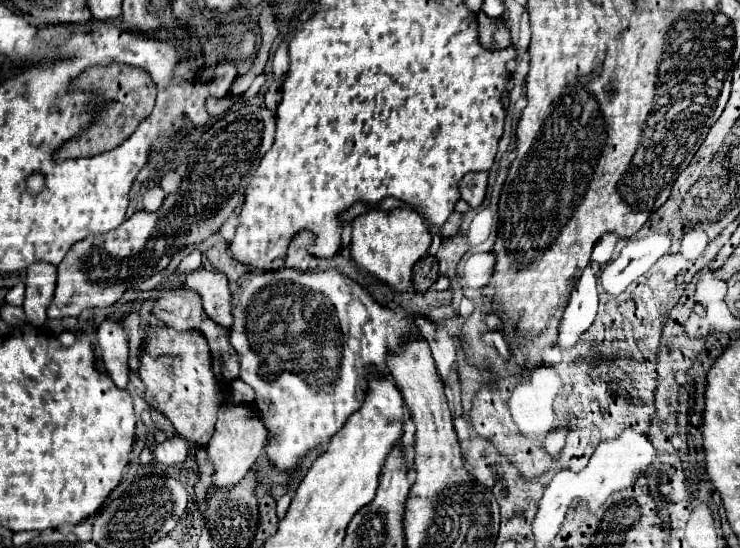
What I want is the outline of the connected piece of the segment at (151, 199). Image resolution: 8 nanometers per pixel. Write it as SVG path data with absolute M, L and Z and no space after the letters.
M152 185L146 189L144 197L142 197L142 203L144 203L144 209L146 211L156 211L156 209L162 206L165 199L165 193L161 186Z

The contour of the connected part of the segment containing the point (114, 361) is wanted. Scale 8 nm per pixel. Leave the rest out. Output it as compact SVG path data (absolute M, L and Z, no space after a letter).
M102 321L96 331L98 347L102 351L102 361L106 365L106 373L114 381L116 387L126 387L128 383L128 337L122 331L118 321Z

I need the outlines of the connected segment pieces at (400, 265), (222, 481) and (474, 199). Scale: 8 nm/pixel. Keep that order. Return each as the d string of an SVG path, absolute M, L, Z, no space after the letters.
M371 208L352 221L352 259L380 281L388 283L396 291L406 291L412 279L412 267L422 259L432 243L430 231L424 227L422 217L409 208L384 211Z
M232 403L220 405L214 435L208 441L208 445L204 447L208 461L214 467L212 485L218 489L228 489L228 487L234 487L236 483L240 483L242 477L246 475L246 471L256 461L256 457L262 455L262 447L266 443L264 425L260 423L260 419L256 419L254 411L252 411L252 417L246 417L246 415L248 415L248 409L244 405L232 405Z
M466 173L458 185L460 197L470 207L478 207L486 195L486 183L488 183L488 173Z

